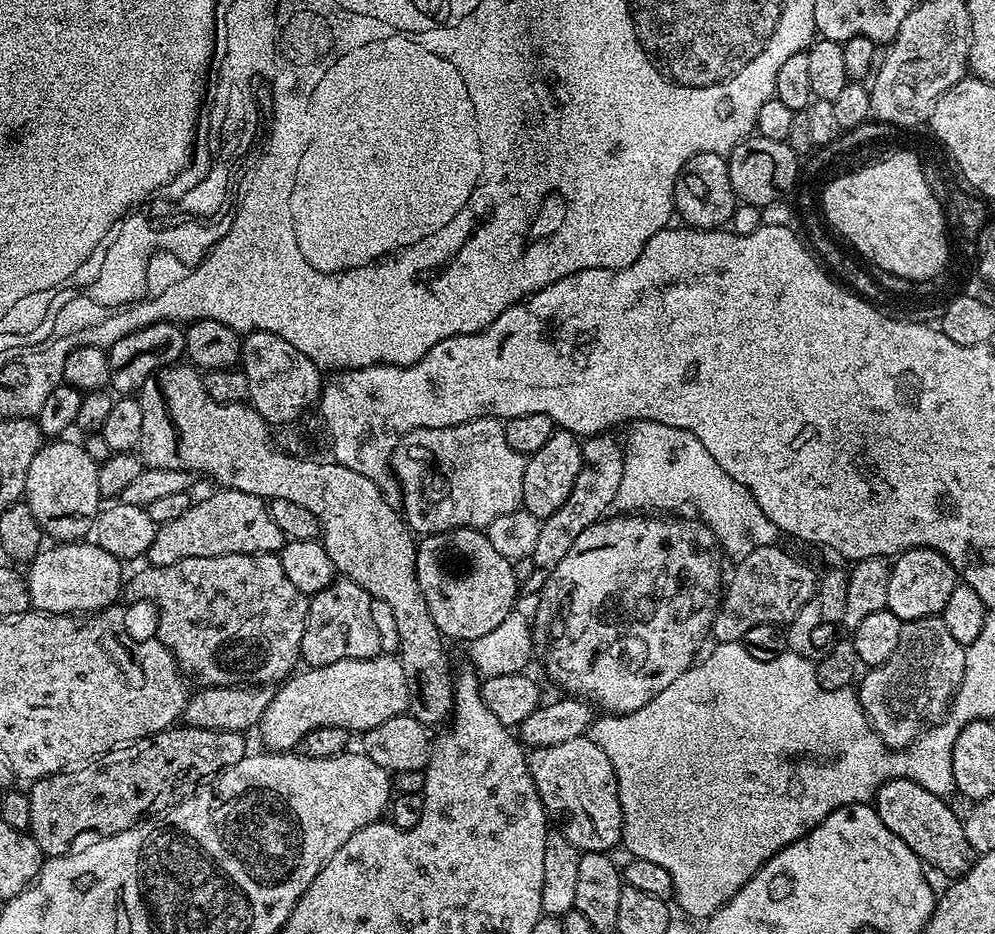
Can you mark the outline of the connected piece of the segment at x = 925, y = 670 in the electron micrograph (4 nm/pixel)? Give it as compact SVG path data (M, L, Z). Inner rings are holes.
M943 615L905 620L900 625L894 654L865 673L858 687L858 699L871 721L871 730L889 745L904 746L921 731L919 720L932 722L943 717L950 703L950 693L964 675L964 648L954 642L950 630L946 630ZM884 715L901 716L904 720L876 720Z

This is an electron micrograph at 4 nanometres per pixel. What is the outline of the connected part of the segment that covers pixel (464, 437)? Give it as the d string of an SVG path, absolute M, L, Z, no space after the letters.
M483 416L448 428L415 428L397 440L392 456L390 452L390 468L400 484L404 520L419 534L449 532L451 528L484 530L494 518L517 511L526 460L506 442L504 425L497 417Z

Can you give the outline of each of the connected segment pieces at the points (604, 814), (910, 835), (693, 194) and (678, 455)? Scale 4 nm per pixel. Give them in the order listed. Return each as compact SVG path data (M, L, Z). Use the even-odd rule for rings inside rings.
M587 738L558 742L557 745L548 745L545 748L532 748L526 760L526 772L532 775L531 787L540 797L540 804L547 815L557 820L558 828L564 833L565 839L579 849L581 853L602 852L611 853L612 844L619 845L622 837L620 834L620 802L614 793L614 777L612 764L602 754L602 750Z
M903 778L886 780L874 792L874 807L886 830L898 834L925 865L933 864L942 875L955 878L963 876L972 867L974 853L970 842L966 842L963 819L952 813L948 802L921 784Z
M699 152L694 154L680 168L672 187L672 203L677 217L681 216L683 223L690 228L701 230L720 230L731 225L732 215L735 214L738 201L734 194L734 186L730 186L730 170L727 159L718 152Z
M640 420L631 425L632 433L628 436L628 445L622 448L624 469L620 475L618 496L622 500L632 500L633 509L644 510L649 504L652 508L693 508L700 515L700 520L708 524L708 528L728 548L736 551L737 557L745 556L755 548L772 546L777 543L778 530L766 514L756 504L756 499L748 493L743 484L739 484L714 458L710 458L710 450L694 438L685 428L671 428L653 420Z

